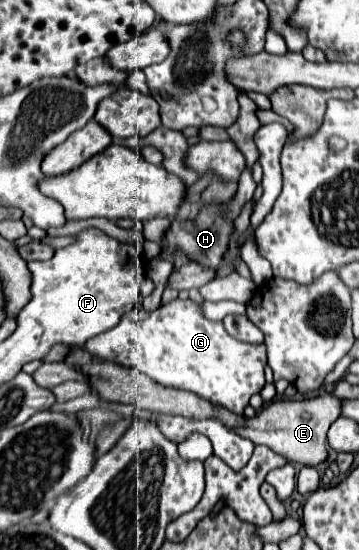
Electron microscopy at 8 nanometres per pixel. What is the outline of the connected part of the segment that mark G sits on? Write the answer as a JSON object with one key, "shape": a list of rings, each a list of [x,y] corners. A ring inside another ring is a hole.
{"shape":[[[175,299],[155,311],[145,311],[139,305],[125,313],[113,329],[85,341],[83,349],[119,365],[133,367],[163,385],[193,391],[233,413],[243,413],[249,397],[265,385],[265,345],[237,341],[225,331],[221,321],[205,319],[189,299]]]}

